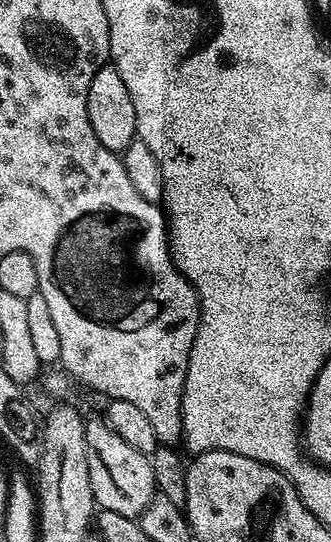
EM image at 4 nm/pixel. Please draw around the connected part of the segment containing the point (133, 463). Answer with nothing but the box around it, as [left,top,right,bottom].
[86,416,156,518]

